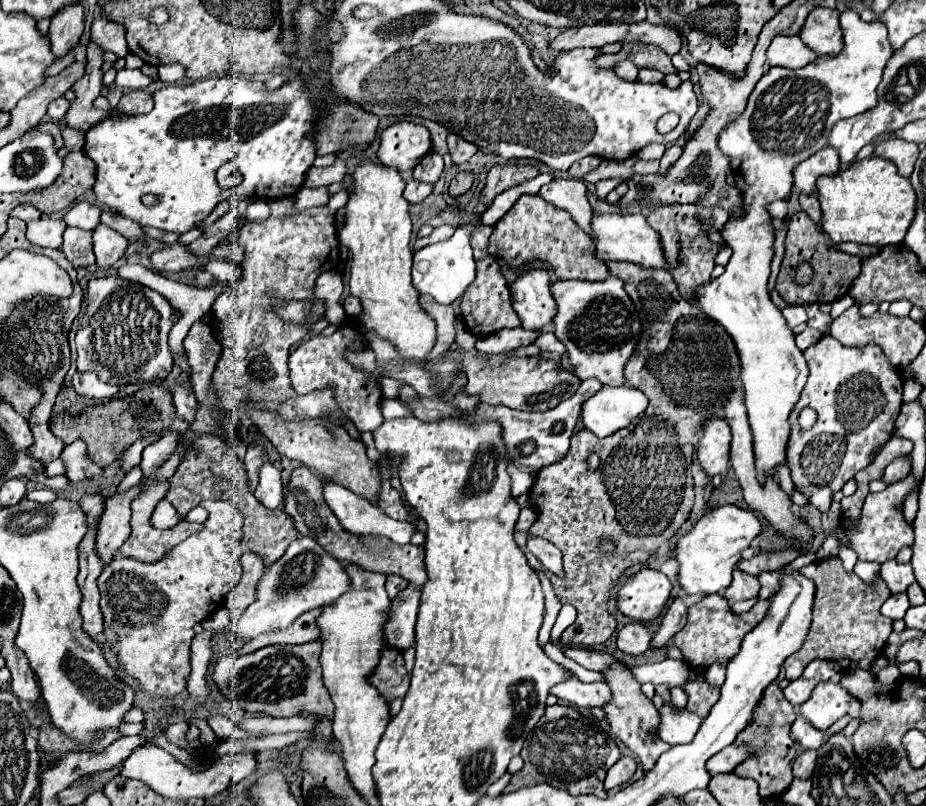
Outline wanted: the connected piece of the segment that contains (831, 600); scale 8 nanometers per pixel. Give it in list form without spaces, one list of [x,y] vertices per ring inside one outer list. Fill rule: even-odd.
[[[841,558],[815,560],[813,564],[801,568],[801,574],[815,580],[817,584],[815,604],[813,604],[813,624],[801,650],[789,656],[783,664],[787,678],[789,680],[799,678],[805,666],[817,658],[833,660],[845,672],[855,666],[871,670],[873,668],[871,664],[877,660],[877,656],[883,654],[883,646],[893,630],[891,620],[883,618],[879,612],[881,604],[891,596],[887,584],[883,584],[883,578],[877,576],[873,584],[867,584],[861,578],[857,578],[853,572],[845,572]],[[873,600],[877,600],[877,604]]]

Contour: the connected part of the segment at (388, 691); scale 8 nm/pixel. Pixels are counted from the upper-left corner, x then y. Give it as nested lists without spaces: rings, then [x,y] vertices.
[[[387,648],[381,654],[381,662],[371,676],[371,684],[393,702],[395,698],[403,698],[409,688],[409,676],[403,666],[403,652],[397,648]]]

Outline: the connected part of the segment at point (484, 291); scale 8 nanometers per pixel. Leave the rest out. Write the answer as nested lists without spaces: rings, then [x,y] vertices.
[[[478,225],[473,236],[471,236],[471,246],[473,246],[474,259],[476,265],[476,278],[471,282],[471,286],[467,286],[467,292],[461,298],[461,318],[467,326],[467,330],[471,334],[475,334],[477,338],[485,338],[489,334],[495,334],[503,328],[517,328],[521,326],[519,316],[515,314],[515,310],[511,308],[511,300],[509,300],[509,286],[505,276],[501,274],[501,266],[497,258],[491,258],[487,254],[487,240],[491,236],[493,226]]]

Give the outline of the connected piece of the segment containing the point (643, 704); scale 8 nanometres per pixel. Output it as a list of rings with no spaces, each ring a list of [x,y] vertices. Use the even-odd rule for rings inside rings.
[[[611,664],[611,668],[603,670],[601,674],[603,674],[605,682],[611,686],[611,694],[613,694],[611,700],[603,706],[603,710],[607,714],[607,720],[611,724],[611,732],[621,742],[625,742],[625,746],[629,750],[633,750],[639,756],[639,760],[641,760],[645,770],[651,770],[655,766],[657,758],[671,748],[661,738],[659,740],[651,740],[649,738],[649,730],[653,730],[653,728],[657,730],[659,728],[659,710],[653,706],[653,702],[649,698],[643,696],[641,684],[633,678],[629,666],[625,666],[625,664]]]

